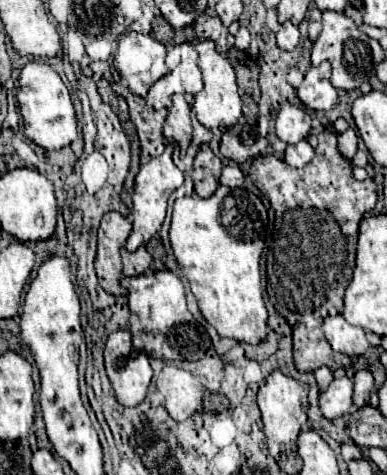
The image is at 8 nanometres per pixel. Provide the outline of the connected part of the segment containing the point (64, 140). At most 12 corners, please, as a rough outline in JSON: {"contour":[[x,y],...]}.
{"contour":[[20,70],[24,136],[46,150],[76,140],[76,114],[58,72]]}

